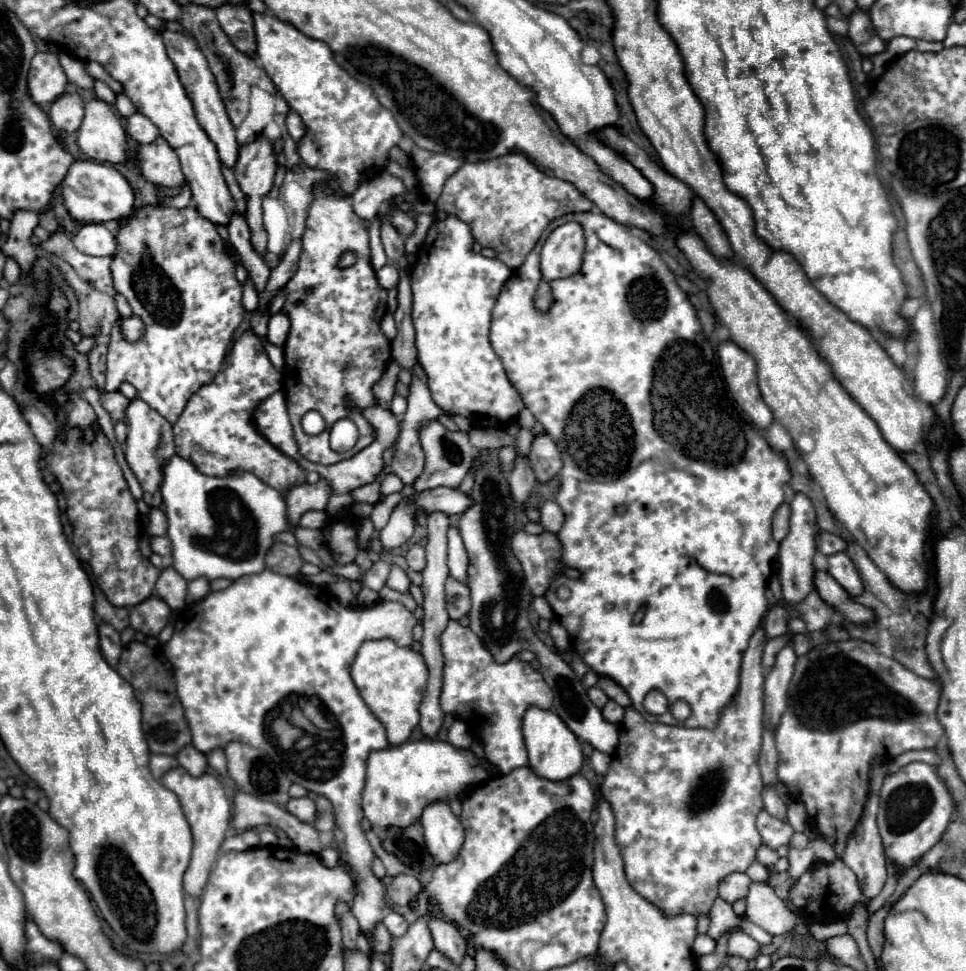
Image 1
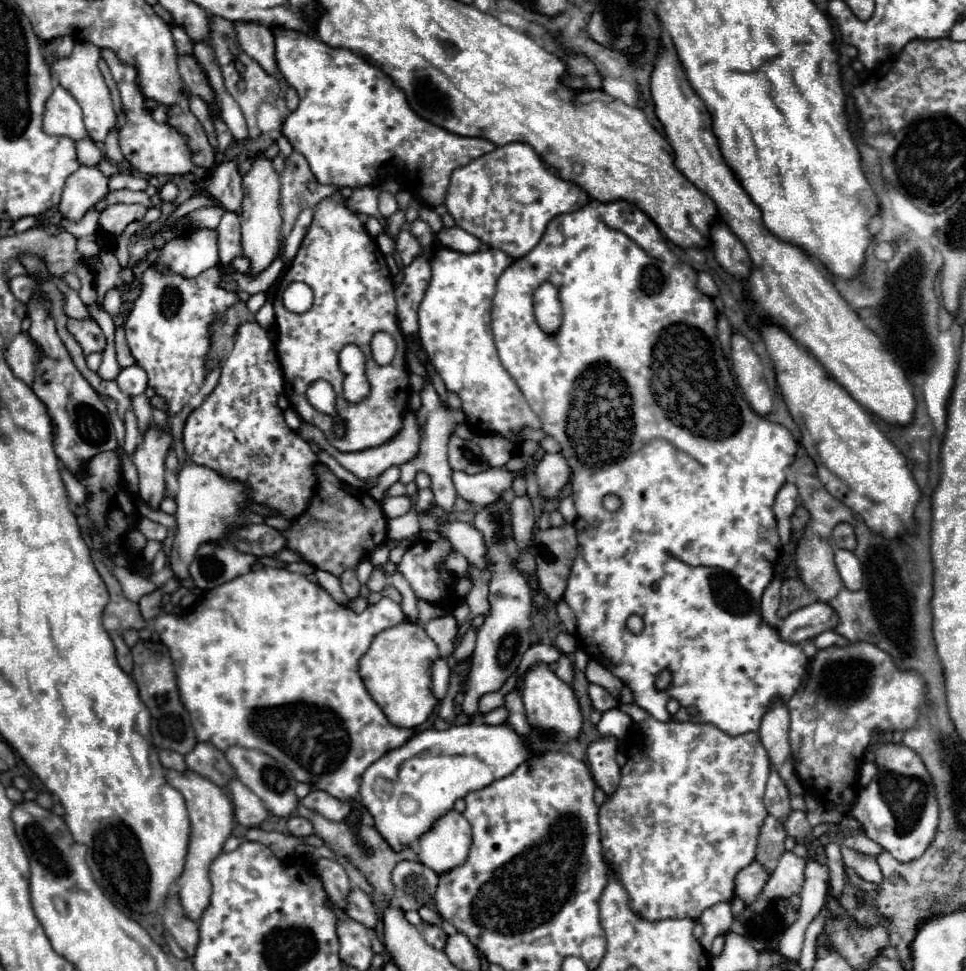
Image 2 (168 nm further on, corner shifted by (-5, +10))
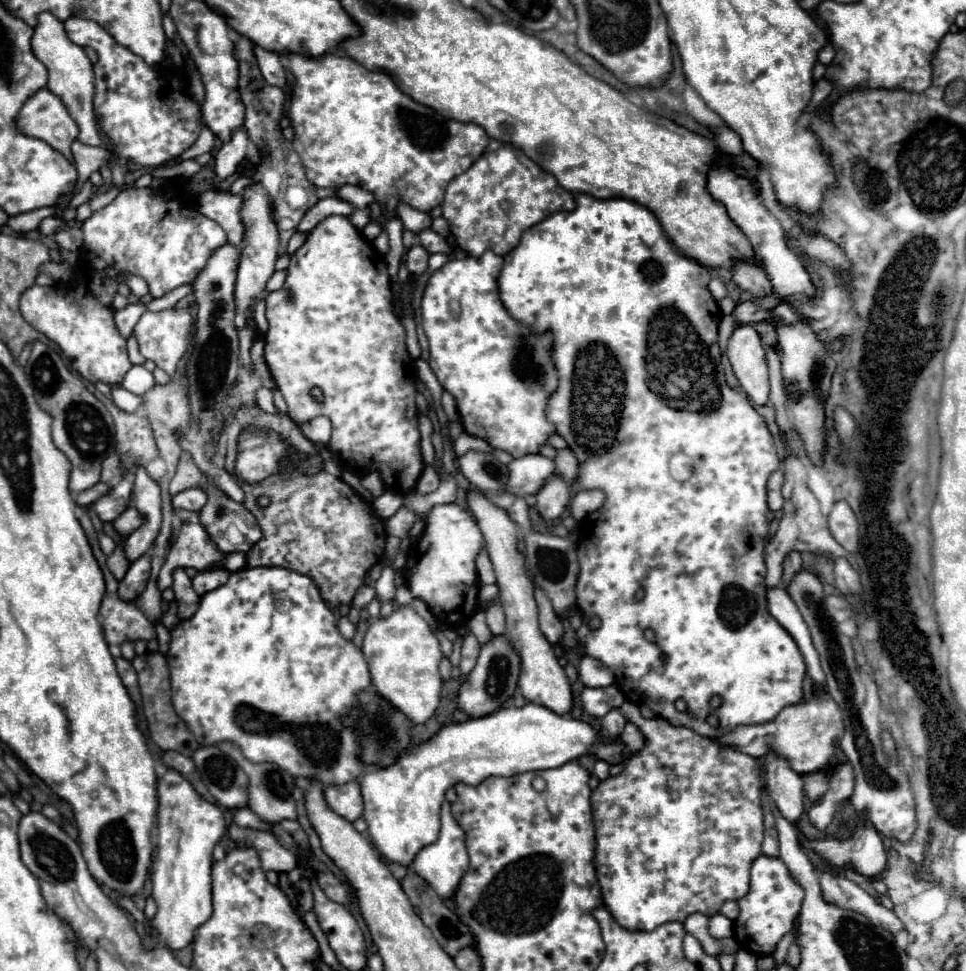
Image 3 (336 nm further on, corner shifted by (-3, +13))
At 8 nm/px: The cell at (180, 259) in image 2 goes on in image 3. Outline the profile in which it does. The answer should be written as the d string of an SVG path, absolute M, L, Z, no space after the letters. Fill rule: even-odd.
M131 187L131 189L123 189L107 207L103 207L101 211L93 213L87 221L83 221L81 225L83 229L83 255L81 255L81 267L79 267L79 277L73 285L69 285L69 289L65 293L59 293L57 289L47 289L47 285L33 285L29 287L23 295L21 295L21 313L23 319L37 329L39 333L43 333L49 341L57 343L59 349L63 351L63 355L71 361L73 371L77 371L83 379L97 383L103 381L109 387L111 385L119 385L125 377L125 373L133 367L133 363L129 361L127 355L127 339L117 331L115 325L115 309L113 309L113 297L117 295L117 287L119 283L123 283L123 275L139 275L147 281L150 295L153 298L160 298L169 291L181 287L181 285L189 285L199 269L203 269L203 265L207 263L207 257L211 257L211 253L223 245L227 241L223 229L211 221L209 217L201 215L197 211L195 205L195 197L183 197L183 201L179 199L165 199L165 195L159 189L151 189L151 187ZM113 267L117 269L117 277L111 279L107 275L107 269Z

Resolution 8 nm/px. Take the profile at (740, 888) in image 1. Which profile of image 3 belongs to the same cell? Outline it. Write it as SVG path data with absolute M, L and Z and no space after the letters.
M757 857L751 867L751 889L745 897L737 901L741 911L735 919L735 927L739 927L735 929L735 941L739 943L739 947L755 955L771 955L779 939L791 931L803 897L803 887L791 877L791 871L787 869L787 865L783 865L779 857Z

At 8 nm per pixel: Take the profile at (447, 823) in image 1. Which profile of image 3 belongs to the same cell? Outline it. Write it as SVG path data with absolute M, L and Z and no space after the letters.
M445 801L443 803L443 809L441 809L441 833L439 833L439 839L427 847L423 847L411 869L423 877L437 893L441 899L453 899L453 895L457 893L457 887L459 887L459 881L461 877L467 873L469 869L469 857L467 857L467 849L465 849L465 833L463 829L457 825L457 821L453 819L451 815L451 809L449 809L449 803Z

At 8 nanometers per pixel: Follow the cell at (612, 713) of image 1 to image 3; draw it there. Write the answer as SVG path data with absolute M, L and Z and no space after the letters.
M583 657L579 663L579 679L585 687L609 687L615 683L615 675L601 661L593 657Z

